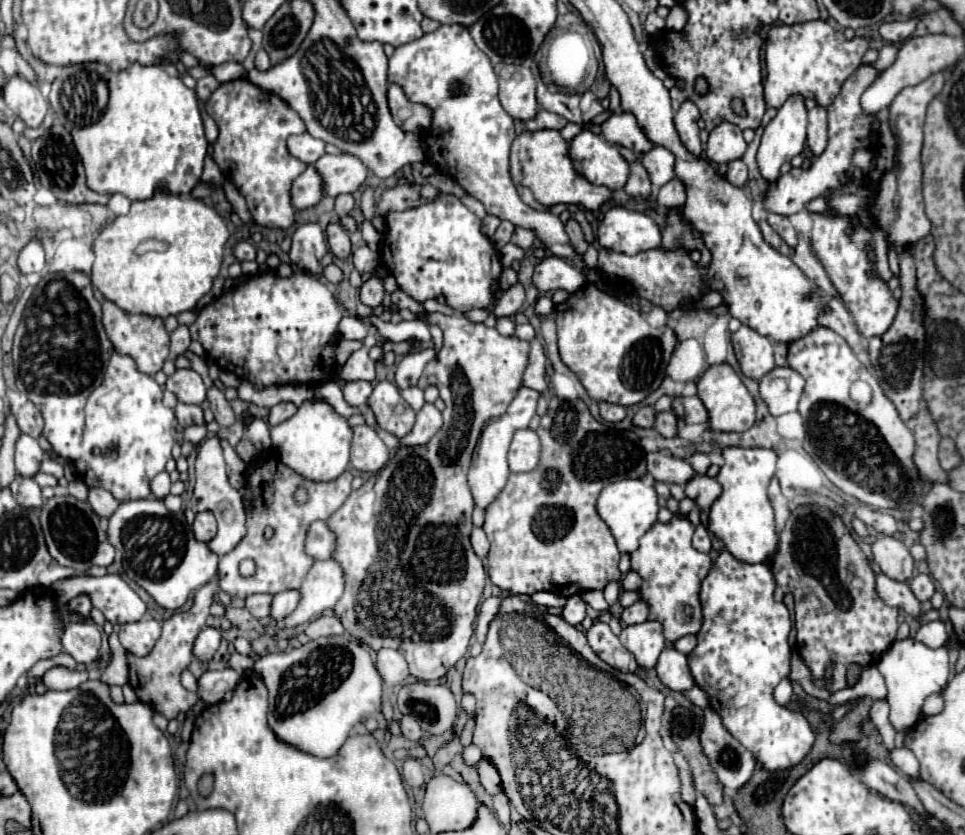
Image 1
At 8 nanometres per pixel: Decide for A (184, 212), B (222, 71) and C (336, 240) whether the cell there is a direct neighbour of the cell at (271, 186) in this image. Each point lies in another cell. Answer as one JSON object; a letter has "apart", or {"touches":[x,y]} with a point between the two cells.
{"A":"apart","B":{"touches":[232,80]},"C":"apart"}

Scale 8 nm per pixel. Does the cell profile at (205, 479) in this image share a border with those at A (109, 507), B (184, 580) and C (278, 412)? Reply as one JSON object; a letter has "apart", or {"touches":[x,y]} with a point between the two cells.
{"A":"apart","B":{"touches":[212,550]},"C":"apart"}

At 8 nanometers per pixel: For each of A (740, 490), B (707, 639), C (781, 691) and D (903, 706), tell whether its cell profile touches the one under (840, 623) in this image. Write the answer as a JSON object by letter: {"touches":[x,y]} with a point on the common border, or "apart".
{"A":{"touches":[777,548]},"B":{"touches":[774,582]},"C":"apart","D":{"touches":[885,651]}}

